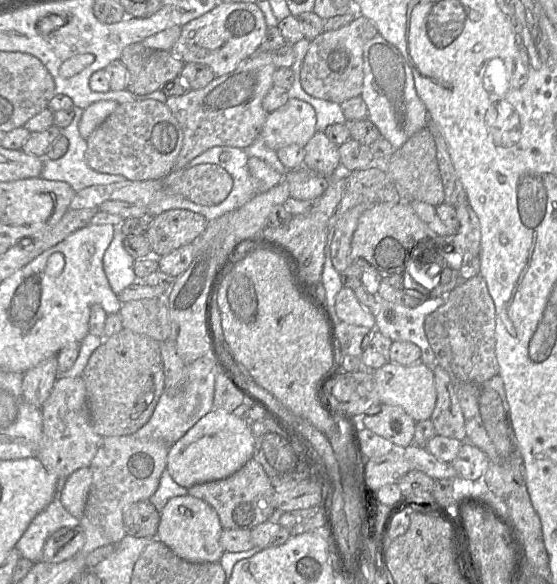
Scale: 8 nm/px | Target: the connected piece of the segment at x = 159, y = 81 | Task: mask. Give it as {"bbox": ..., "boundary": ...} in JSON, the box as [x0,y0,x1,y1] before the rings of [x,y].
{"bbox":[119,42,185,95],"boundary":[[[141,42],[126,46],[119,58],[128,71],[127,90],[136,95],[150,94],[165,83],[180,77],[185,63],[170,51],[157,50],[144,46]]]}

